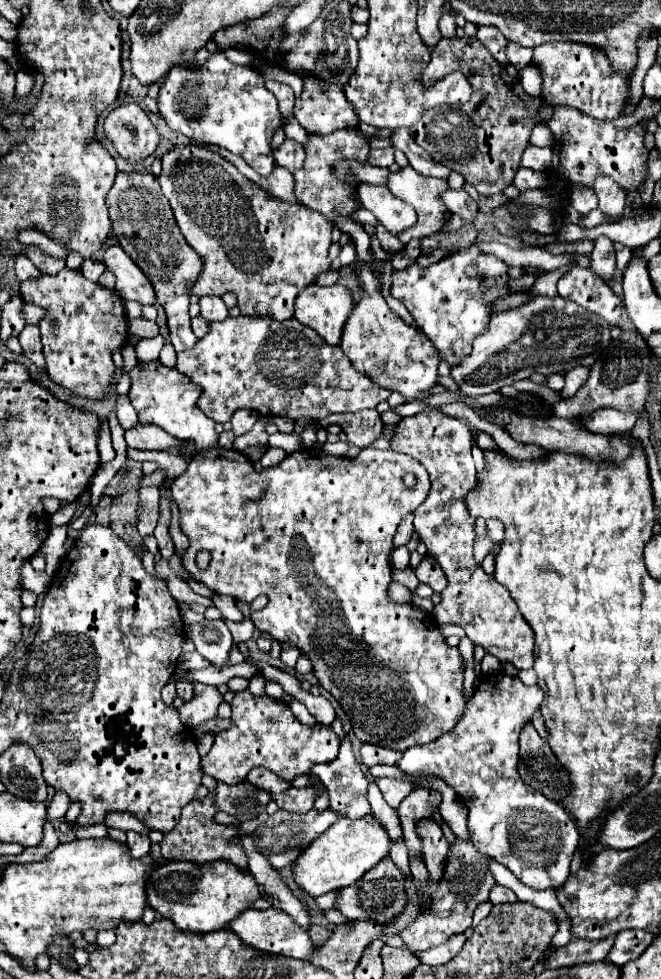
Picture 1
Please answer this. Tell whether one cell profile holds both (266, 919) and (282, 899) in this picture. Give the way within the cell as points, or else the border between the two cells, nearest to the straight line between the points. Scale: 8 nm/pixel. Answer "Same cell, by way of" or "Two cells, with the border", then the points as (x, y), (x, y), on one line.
Two cells, with the border (270, 907), (284, 911), (286, 914), (288, 914), (288, 916), (291, 916), (292, 920), (301, 928), (303, 928), (303, 930), (308, 931)

